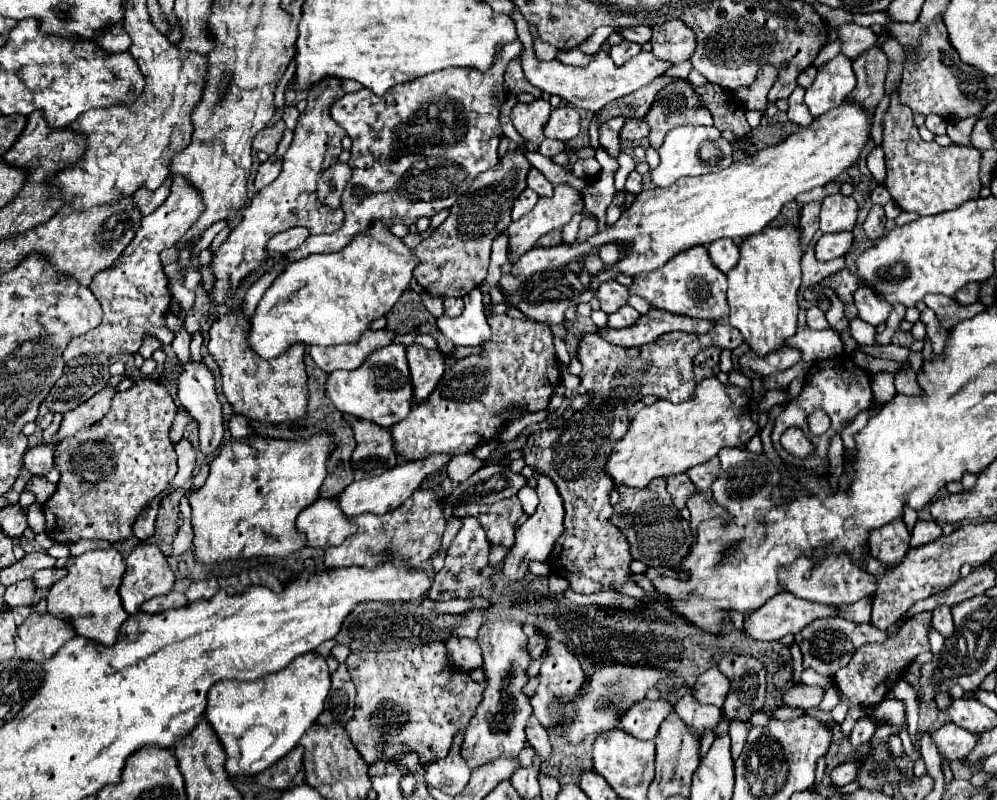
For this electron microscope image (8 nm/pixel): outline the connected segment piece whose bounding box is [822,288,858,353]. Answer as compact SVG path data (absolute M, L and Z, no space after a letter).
M824 288L822 293L831 299L831 307L825 313L830 327L836 330L841 336L845 351L848 353L855 352L858 344L849 334L849 320L845 318L843 303L839 300L838 295L830 288Z

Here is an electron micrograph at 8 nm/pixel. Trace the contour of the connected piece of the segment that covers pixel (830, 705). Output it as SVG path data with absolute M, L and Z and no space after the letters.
M831 685L828 690L825 691L824 698L820 703L820 707L824 711L831 712L834 707L839 703L839 692L836 690L834 685Z

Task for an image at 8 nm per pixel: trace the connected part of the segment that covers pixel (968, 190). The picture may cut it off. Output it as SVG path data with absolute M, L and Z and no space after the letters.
M899 88L893 90L889 110L883 116L883 152L887 166L885 188L891 192L893 202L905 212L933 216L955 210L963 202L979 196L981 152L973 146L951 144L943 148L937 142L921 140L917 126L913 124L913 112L899 102Z

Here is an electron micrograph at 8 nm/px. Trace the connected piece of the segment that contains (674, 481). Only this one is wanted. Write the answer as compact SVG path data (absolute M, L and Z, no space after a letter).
M675 474L673 478L667 478L667 492L671 494L673 504L675 504L679 510L685 508L687 498L689 498L695 490L697 490L697 488L693 486L693 482L689 480L687 474Z

